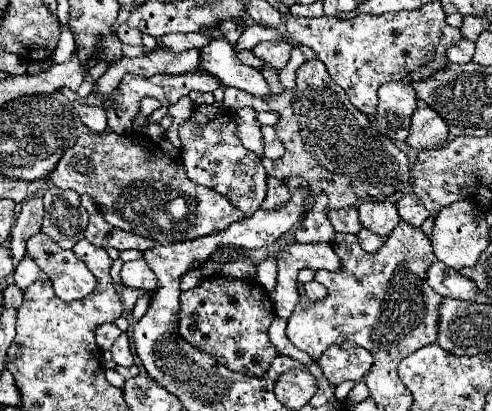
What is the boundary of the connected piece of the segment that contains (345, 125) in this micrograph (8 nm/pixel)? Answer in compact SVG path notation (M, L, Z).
M306 61L298 71L296 71L296 87L292 91L283 91L279 95L273 95L269 101L254 97L245 91L234 87L226 87L223 103L232 110L252 106L257 111L276 111L280 114L280 120L274 126L278 139L282 141L286 153L282 155L280 161L264 161L264 169L268 175L288 181L290 177L302 177L308 187L308 203L314 203L314 197L318 193L326 193L328 197L328 209L342 209L356 205L356 201L364 197L376 197L384 199L390 197L396 191L404 191L410 185L410 169L408 169L408 157L386 137L378 137L378 133L372 129L370 121L366 115L362 115L354 105L350 105L346 93L334 81L330 79L326 67L322 61Z

